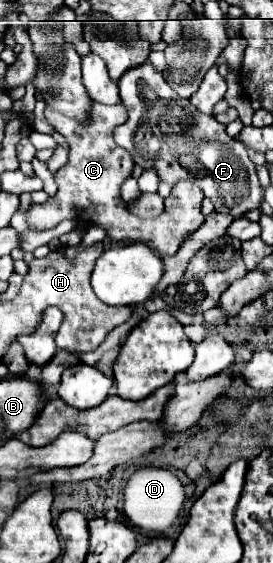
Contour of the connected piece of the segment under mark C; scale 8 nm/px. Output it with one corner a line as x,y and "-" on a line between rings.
91,102
87,120
75,120
59,114
51,106
45,106
45,120
67,140
69,162
55,172
55,182
59,186
57,194
45,204
31,206
27,222
33,230
47,230
57,226
61,220
75,220
87,226
101,226
111,242
143,242
151,246
161,258
165,258
179,250
185,234
197,230
203,224
203,190
193,180
183,178
173,186
171,194
165,198
165,210
157,218
139,218
123,202
119,188
131,176
133,158
125,148
115,144
113,128
127,120
125,106

